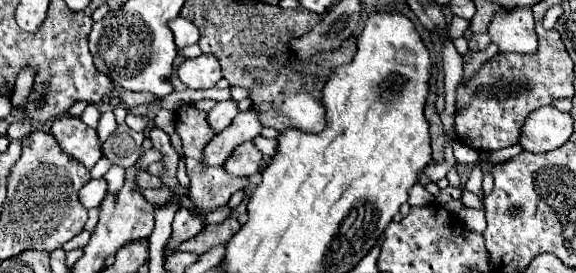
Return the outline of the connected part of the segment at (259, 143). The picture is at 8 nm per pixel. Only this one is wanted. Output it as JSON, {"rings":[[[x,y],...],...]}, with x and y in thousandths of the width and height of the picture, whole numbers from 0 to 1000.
{"rings":[[[448,495],[444,509],[438,509],[438,524],[444,531],[444,546],[455,553],[458,590],[469,590],[472,582],[472,568],[479,553],[479,509],[458,509],[455,495]]]}

